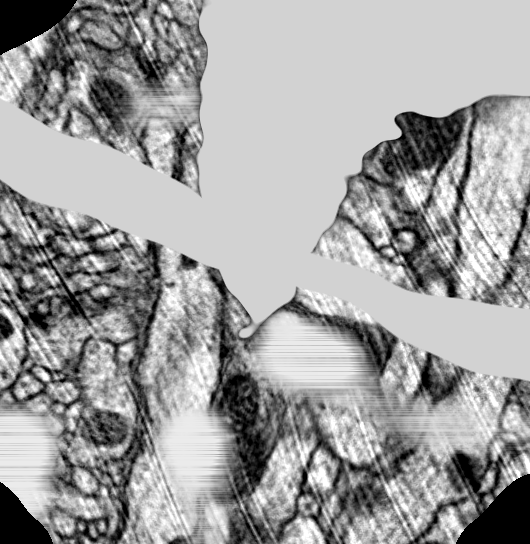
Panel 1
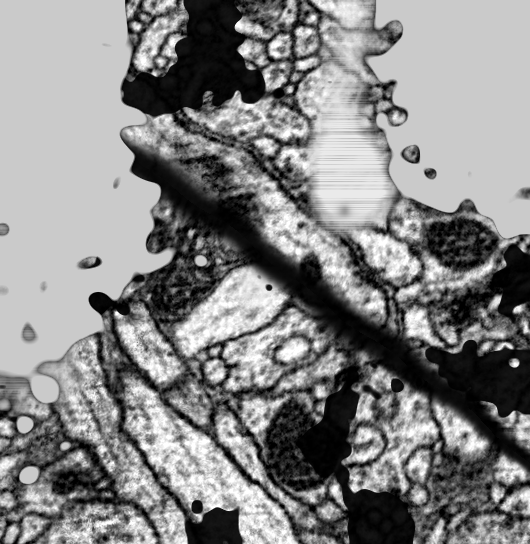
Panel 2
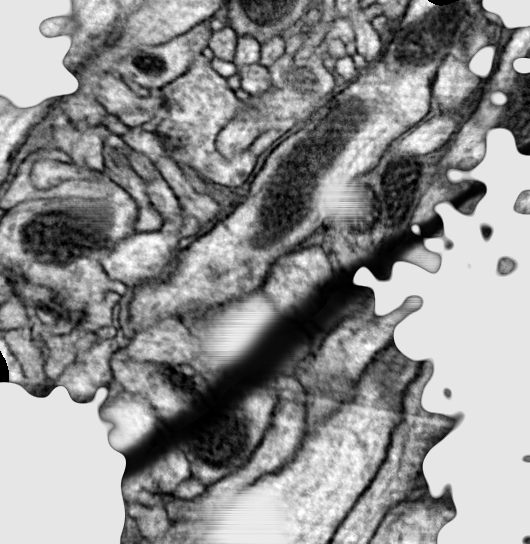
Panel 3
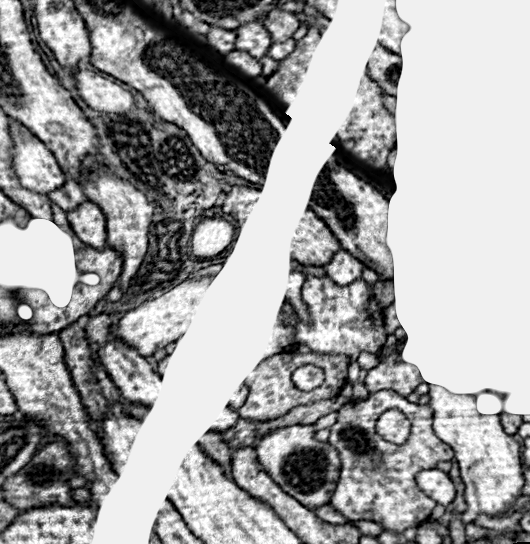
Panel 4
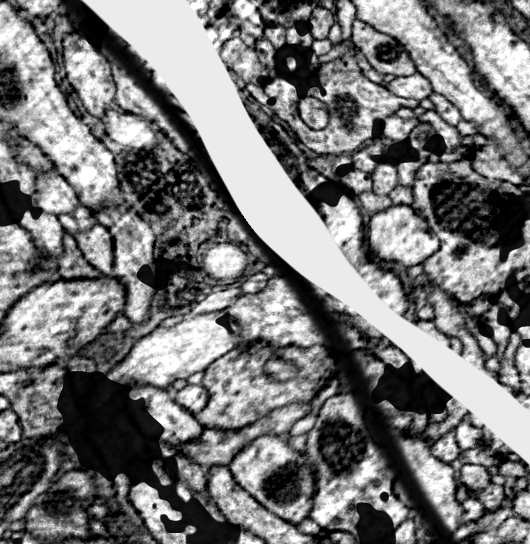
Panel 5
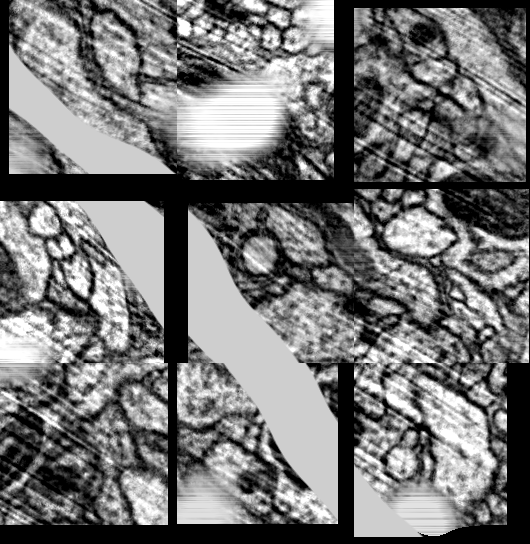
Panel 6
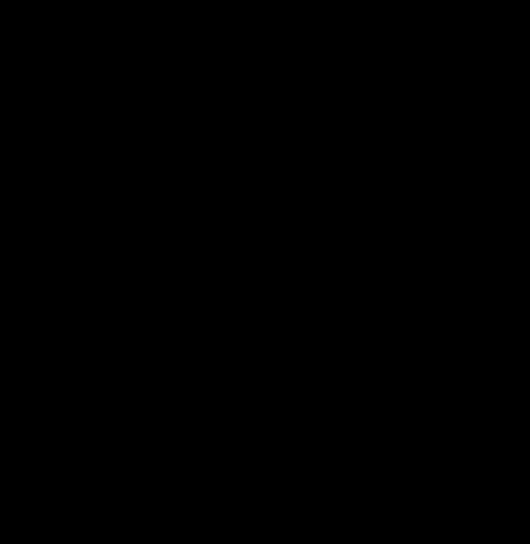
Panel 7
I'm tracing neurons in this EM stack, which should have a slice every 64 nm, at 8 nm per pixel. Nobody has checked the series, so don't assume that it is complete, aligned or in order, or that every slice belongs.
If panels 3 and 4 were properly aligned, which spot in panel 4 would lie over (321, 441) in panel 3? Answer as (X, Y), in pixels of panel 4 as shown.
(213, 466)

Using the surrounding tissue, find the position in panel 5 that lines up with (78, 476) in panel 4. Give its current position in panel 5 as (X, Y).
(89, 506)

